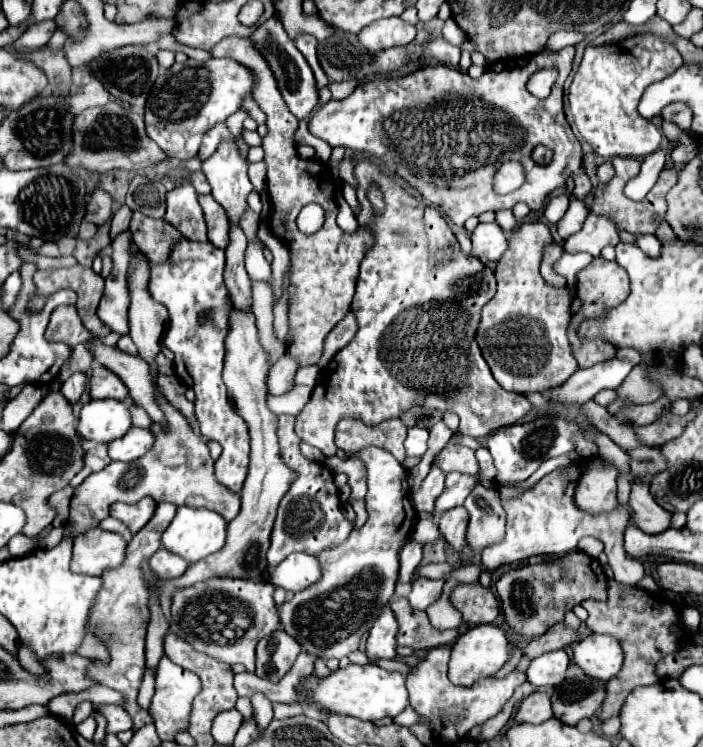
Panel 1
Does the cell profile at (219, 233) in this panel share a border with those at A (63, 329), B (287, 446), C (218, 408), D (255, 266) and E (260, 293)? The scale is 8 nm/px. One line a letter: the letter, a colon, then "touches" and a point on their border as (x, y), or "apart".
A: apart
B: apart
C: touches (215, 245)
D: apart
E: apart

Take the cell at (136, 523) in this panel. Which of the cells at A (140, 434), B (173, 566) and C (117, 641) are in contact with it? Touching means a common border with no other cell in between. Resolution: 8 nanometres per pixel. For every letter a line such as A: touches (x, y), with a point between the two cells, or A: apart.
A: apart
B: apart
C: touches (148, 521)

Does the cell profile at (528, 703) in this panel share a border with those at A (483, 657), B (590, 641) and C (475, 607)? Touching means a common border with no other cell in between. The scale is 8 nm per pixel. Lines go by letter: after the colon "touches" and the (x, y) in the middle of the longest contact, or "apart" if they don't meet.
A: apart
B: apart
C: apart

